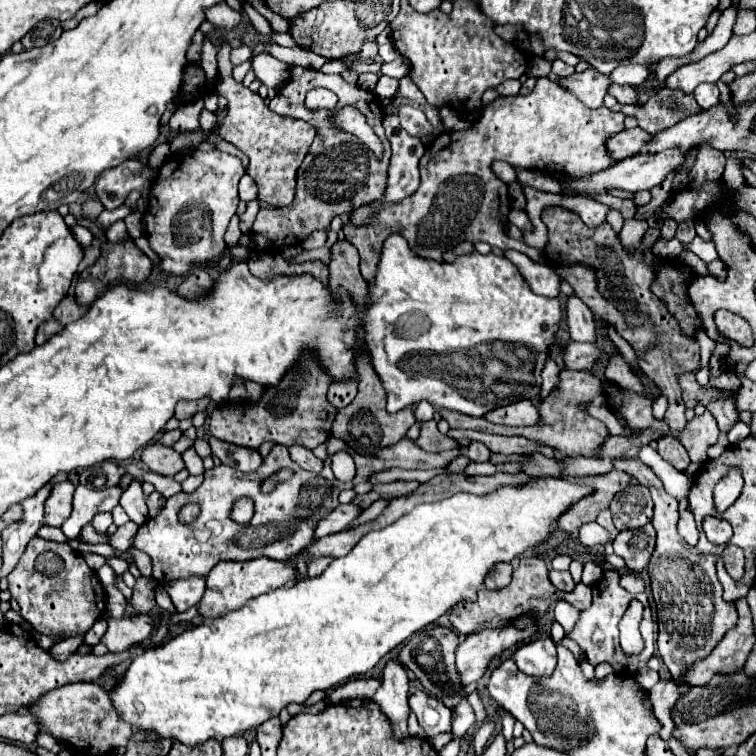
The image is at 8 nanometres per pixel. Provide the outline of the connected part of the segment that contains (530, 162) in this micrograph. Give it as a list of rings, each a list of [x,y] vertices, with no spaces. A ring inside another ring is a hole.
[[[538,78],[534,90],[528,96],[500,96],[492,104],[482,108],[480,118],[474,122],[470,130],[460,130],[460,132],[446,132],[438,136],[426,150],[426,154],[420,160],[420,186],[418,190],[410,196],[404,198],[402,202],[396,204],[384,204],[374,216],[370,224],[354,226],[350,218],[344,218],[344,236],[356,246],[360,254],[360,272],[366,282],[372,282],[372,276],[376,272],[376,262],[380,258],[380,246],[384,238],[392,232],[404,236],[412,250],[420,256],[432,258],[432,260],[442,260],[442,252],[446,248],[452,248],[454,244],[468,240],[468,242],[488,242],[490,246],[496,246],[500,250],[506,250],[512,246],[514,250],[524,252],[536,262],[544,262],[540,250],[530,248],[522,244],[520,240],[512,240],[506,236],[504,224],[506,216],[510,212],[508,206],[508,186],[490,170],[490,164],[494,160],[504,160],[508,164],[520,166],[520,168],[538,168],[542,172],[558,172],[566,174],[570,178],[584,178],[592,176],[596,172],[602,172],[606,168],[612,168],[616,160],[610,158],[606,150],[606,142],[610,136],[618,134],[624,130],[624,114],[622,112],[612,112],[606,106],[600,108],[588,108],[582,104],[574,94],[568,90],[562,90],[558,84],[550,82],[548,78]]]

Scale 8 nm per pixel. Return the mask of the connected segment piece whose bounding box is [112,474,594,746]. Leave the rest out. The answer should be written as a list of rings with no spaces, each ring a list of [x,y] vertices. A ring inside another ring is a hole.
[[[564,474],[560,476],[538,476],[532,478],[526,484],[520,486],[502,486],[490,494],[484,496],[474,496],[474,494],[454,494],[446,500],[438,500],[432,504],[418,504],[412,512],[404,514],[396,524],[390,524],[382,530],[372,530],[368,536],[364,536],[352,552],[348,552],[342,558],[334,558],[330,562],[330,566],[314,578],[302,578],[298,580],[294,586],[282,586],[276,588],[272,592],[266,592],[262,596],[250,598],[242,608],[228,612],[226,616],[214,618],[214,620],[206,620],[204,624],[186,630],[184,634],[168,640],[164,646],[146,650],[142,656],[134,658],[130,668],[126,670],[122,682],[112,690],[112,702],[120,714],[120,718],[124,718],[124,722],[132,722],[132,726],[136,730],[154,730],[156,734],[160,734],[162,738],[172,738],[172,740],[180,740],[188,746],[196,746],[200,742],[206,742],[208,738],[226,738],[226,736],[236,736],[238,732],[246,732],[250,728],[260,726],[262,722],[266,722],[272,716],[278,716],[280,710],[284,706],[288,706],[290,702],[296,704],[304,704],[304,700],[314,692],[314,690],[330,690],[336,684],[346,682],[348,678],[356,678],[362,676],[366,672],[370,672],[378,660],[382,656],[386,656],[390,650],[394,650],[398,644],[402,644],[408,636],[412,636],[414,632],[426,628],[428,624],[436,622],[442,614],[446,614],[448,610],[456,608],[458,604],[464,602],[474,602],[476,600],[476,592],[482,588],[484,578],[488,576],[488,572],[494,570],[494,566],[498,562],[512,562],[514,558],[518,558],[522,552],[526,552],[528,548],[536,548],[542,542],[546,542],[550,538],[550,534],[556,528],[556,520],[558,516],[562,516],[564,512],[570,510],[572,504],[576,504],[578,500],[582,500],[584,496],[592,494],[592,486],[586,484],[574,484],[574,482],[566,482]]]

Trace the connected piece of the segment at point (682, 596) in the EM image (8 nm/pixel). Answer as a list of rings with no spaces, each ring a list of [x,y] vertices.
[[[616,458],[614,460],[614,468],[616,470],[624,470],[624,472],[628,472],[628,474],[632,474],[640,484],[646,484],[648,486],[648,490],[650,490],[650,494],[652,494],[652,500],[654,500],[654,518],[652,518],[652,526],[656,528],[656,534],[658,534],[658,538],[656,538],[656,550],[654,550],[654,554],[652,554],[652,558],[650,558],[650,564],[648,564],[648,574],[650,574],[650,578],[652,578],[652,594],[654,594],[654,602],[656,602],[656,614],[658,614],[658,640],[656,640],[656,644],[658,644],[658,656],[660,656],[660,660],[668,666],[668,670],[670,670],[670,674],[672,674],[672,678],[680,684],[680,686],[684,686],[682,684],[682,680],[680,680],[680,676],[684,674],[684,670],[686,668],[690,668],[696,660],[700,660],[700,658],[706,658],[714,648],[716,648],[716,644],[724,638],[724,634],[730,630],[730,628],[734,628],[736,626],[736,622],[738,622],[738,612],[736,612],[736,606],[732,604],[732,602],[724,602],[724,598],[722,598],[722,586],[720,586],[720,582],[718,582],[718,578],[716,578],[716,568],[714,568],[714,564],[716,564],[716,558],[712,558],[712,556],[708,556],[708,554],[700,554],[696,548],[692,548],[680,534],[678,534],[678,528],[676,528],[676,524],[678,524],[678,502],[670,496],[670,494],[666,494],[666,490],[664,490],[664,486],[662,486],[662,482],[660,482],[660,478],[652,472],[652,468],[648,468],[644,462],[640,462],[638,458]]]

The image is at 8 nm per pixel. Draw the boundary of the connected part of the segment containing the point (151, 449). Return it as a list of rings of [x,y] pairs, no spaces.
[[[150,444],[142,450],[142,462],[156,474],[174,476],[184,468],[182,456],[174,448],[166,448],[164,444]]]

